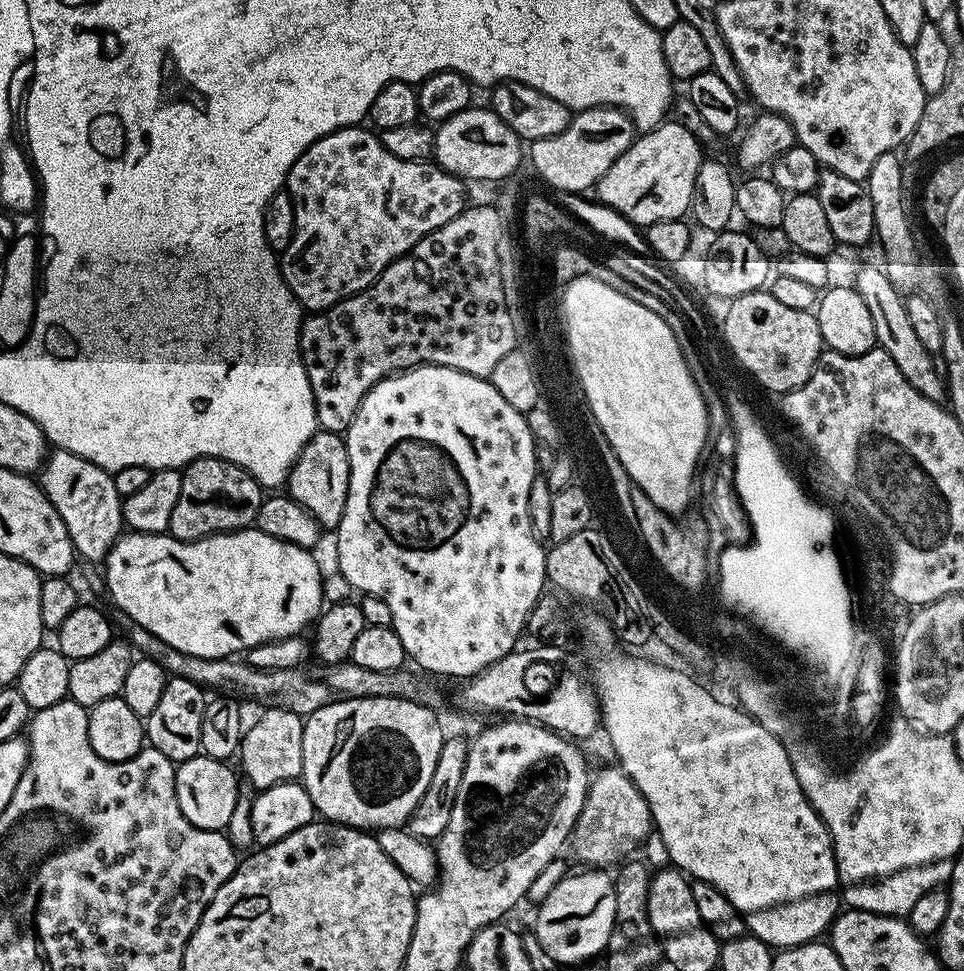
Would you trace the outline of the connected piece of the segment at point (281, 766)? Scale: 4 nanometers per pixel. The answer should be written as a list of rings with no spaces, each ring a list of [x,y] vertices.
[[[266,708],[259,714],[261,716],[253,724],[251,721],[245,727],[244,737],[240,740],[238,761],[240,760],[239,771],[243,779],[251,782],[257,790],[299,781],[304,775],[302,766],[304,720],[298,714],[290,714],[290,710],[281,708]]]

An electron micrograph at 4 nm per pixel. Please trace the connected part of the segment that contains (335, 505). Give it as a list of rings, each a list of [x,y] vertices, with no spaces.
[[[316,431],[288,475],[287,495],[317,520],[321,529],[334,530],[342,522],[350,486],[350,458],[345,437],[339,432]]]

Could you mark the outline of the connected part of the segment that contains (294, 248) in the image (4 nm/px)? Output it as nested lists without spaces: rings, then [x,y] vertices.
[[[349,126],[326,134],[315,140],[288,171],[286,191],[294,206],[294,238],[288,249],[279,257],[278,263],[282,278],[290,291],[295,294],[301,309],[323,312],[324,309],[334,306],[347,296],[354,296],[363,288],[368,288],[384,273],[386,266],[390,266],[399,256],[405,256],[423,236],[446,226],[446,222],[450,222],[466,207],[466,201],[464,201],[466,184],[459,176],[451,176],[448,171],[435,162],[406,162],[402,158],[394,158],[394,154],[390,154],[390,150],[386,150],[386,146],[382,146],[379,135],[375,131],[372,132],[367,132],[364,126]]]

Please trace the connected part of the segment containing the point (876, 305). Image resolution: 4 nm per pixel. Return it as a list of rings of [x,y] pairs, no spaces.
[[[868,264],[865,268],[860,268],[856,272],[854,287],[858,294],[862,294],[862,302],[870,309],[870,318],[874,322],[874,334],[876,343],[890,358],[894,358],[894,366],[898,366],[898,371],[905,376],[906,382],[914,386],[926,398],[940,402],[946,396],[946,380],[934,368],[933,353],[922,346],[914,325],[910,323],[910,314],[906,314],[904,305],[905,297],[890,282],[890,278],[884,272],[883,267]]]

